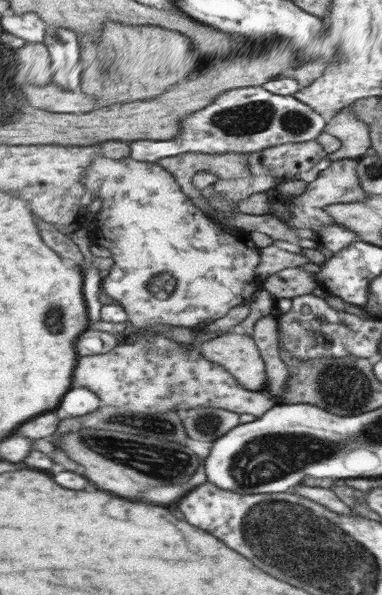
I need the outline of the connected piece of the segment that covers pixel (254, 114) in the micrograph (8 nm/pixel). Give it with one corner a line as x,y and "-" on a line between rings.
263,86
240,87
220,93
206,108
183,118
179,133
173,139
130,142
130,156
139,161
157,162
189,152
249,154
285,143
315,140
325,126
321,114
295,96
275,95

